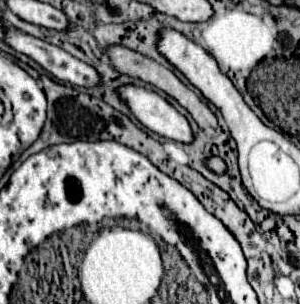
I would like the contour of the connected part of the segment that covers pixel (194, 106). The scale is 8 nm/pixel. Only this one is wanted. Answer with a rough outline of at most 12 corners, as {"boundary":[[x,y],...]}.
{"boundary":[[121,44],[105,56],[119,74],[175,98],[201,128],[217,118],[169,68]]}

